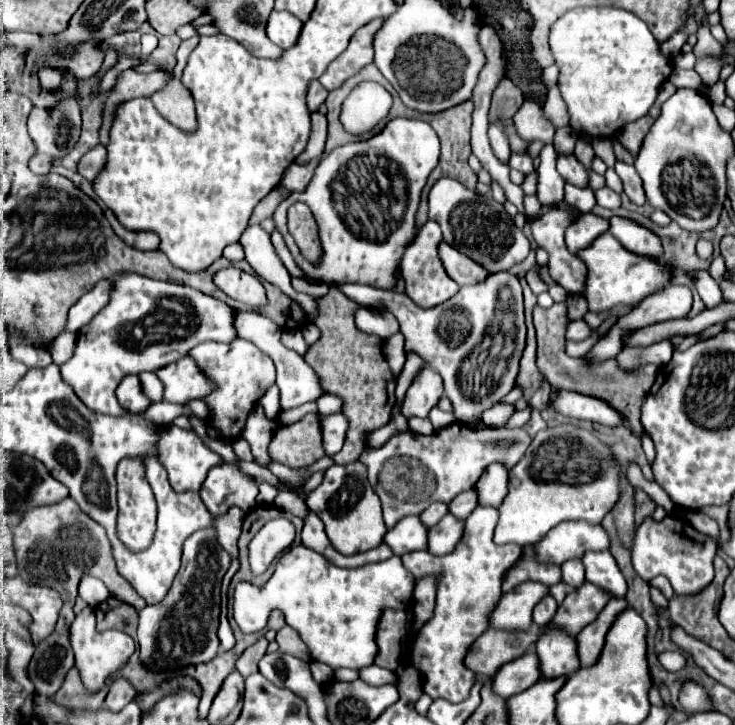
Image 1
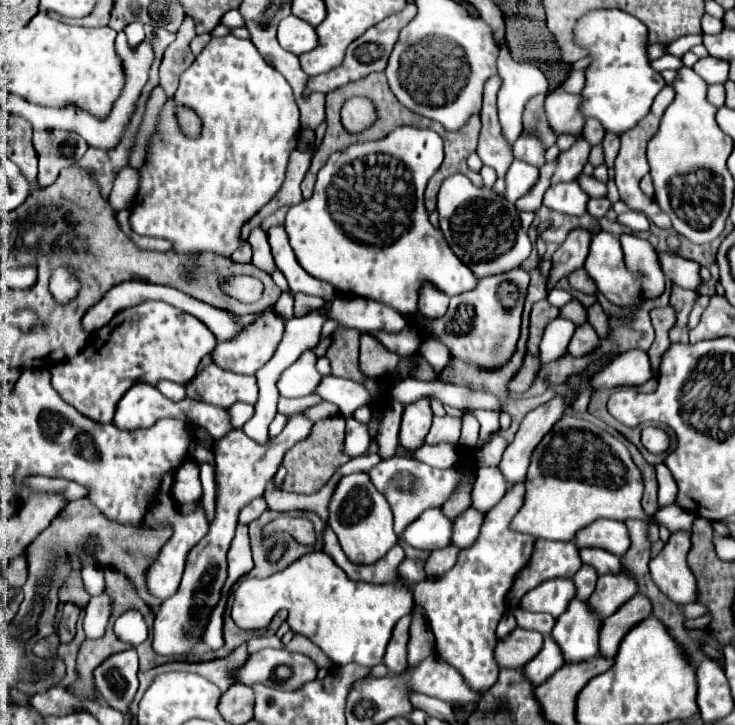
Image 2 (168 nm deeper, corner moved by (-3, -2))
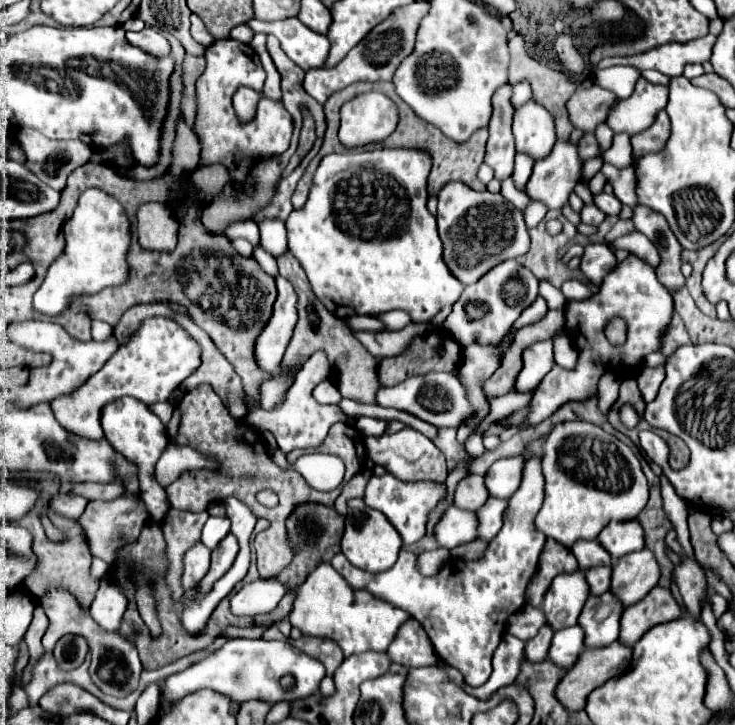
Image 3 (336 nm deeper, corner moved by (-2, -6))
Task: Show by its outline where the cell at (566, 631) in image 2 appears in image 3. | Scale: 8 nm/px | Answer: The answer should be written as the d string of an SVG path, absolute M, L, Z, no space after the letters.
M611 593L589 597L579 615L579 627L585 633L585 647L601 649L617 641L621 613L623 607Z

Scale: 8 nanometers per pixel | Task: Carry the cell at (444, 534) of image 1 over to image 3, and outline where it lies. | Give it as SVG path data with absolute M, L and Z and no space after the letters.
M487 499L487 503L477 511L479 521L479 539L491 541L497 535L497 529L503 525L503 511L507 501L503 499Z

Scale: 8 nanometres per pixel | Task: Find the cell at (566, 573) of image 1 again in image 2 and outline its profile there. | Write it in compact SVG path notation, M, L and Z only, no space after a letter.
M582 565L582 569L574 575L574 583L576 583L576 589L578 589L576 597L582 597L586 601L594 593L596 581L598 581L596 569L590 567L590 565Z

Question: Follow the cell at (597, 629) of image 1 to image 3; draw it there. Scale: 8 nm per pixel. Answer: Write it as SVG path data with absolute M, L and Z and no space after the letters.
M653 587L647 597L637 601L635 605L629 605L623 611L619 641L631 647L653 625L667 623L677 617L681 617L681 607L673 599L671 591L663 587Z

